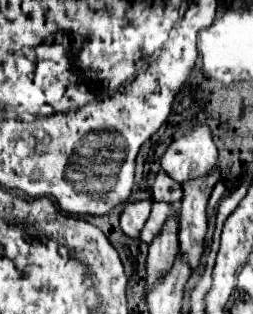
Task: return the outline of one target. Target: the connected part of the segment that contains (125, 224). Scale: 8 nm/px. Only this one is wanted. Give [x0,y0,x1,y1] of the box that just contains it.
[120,199,152,237]

